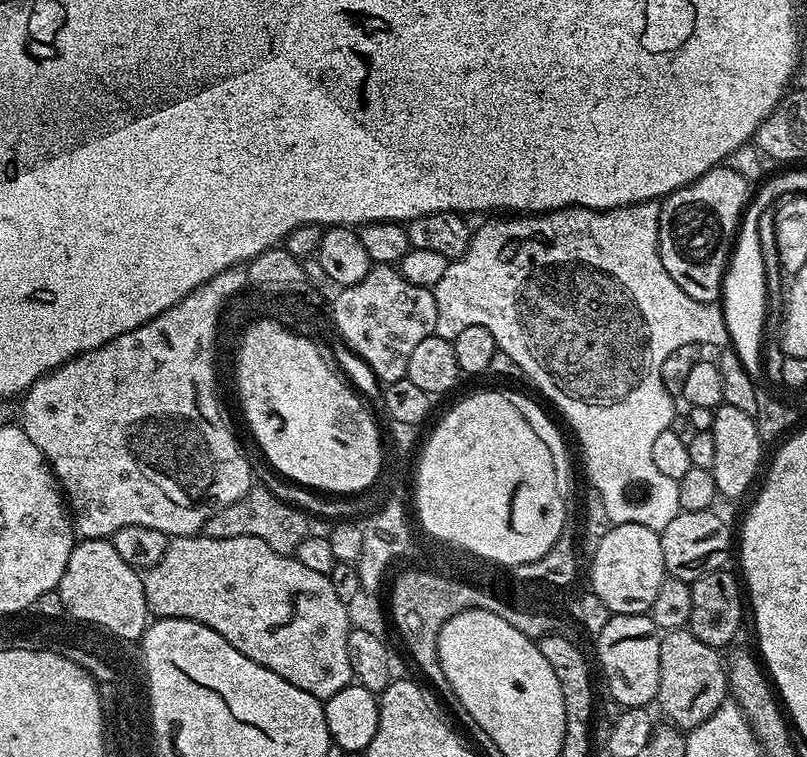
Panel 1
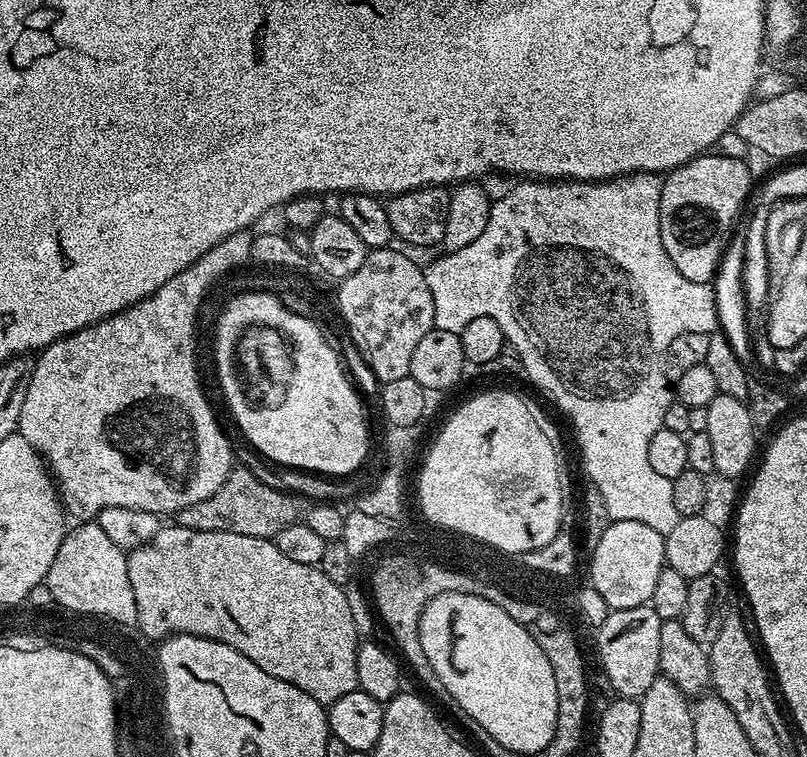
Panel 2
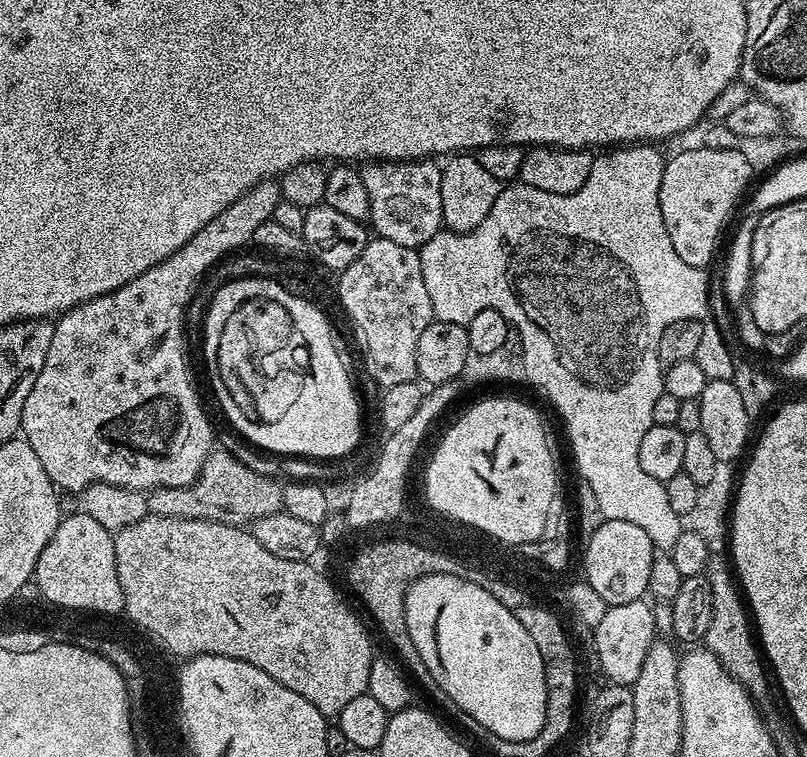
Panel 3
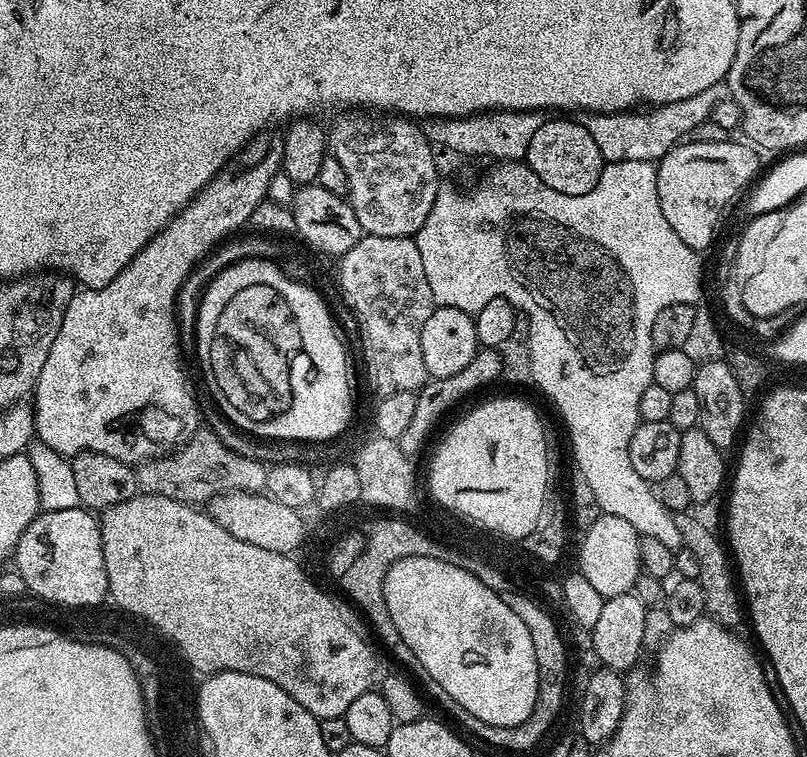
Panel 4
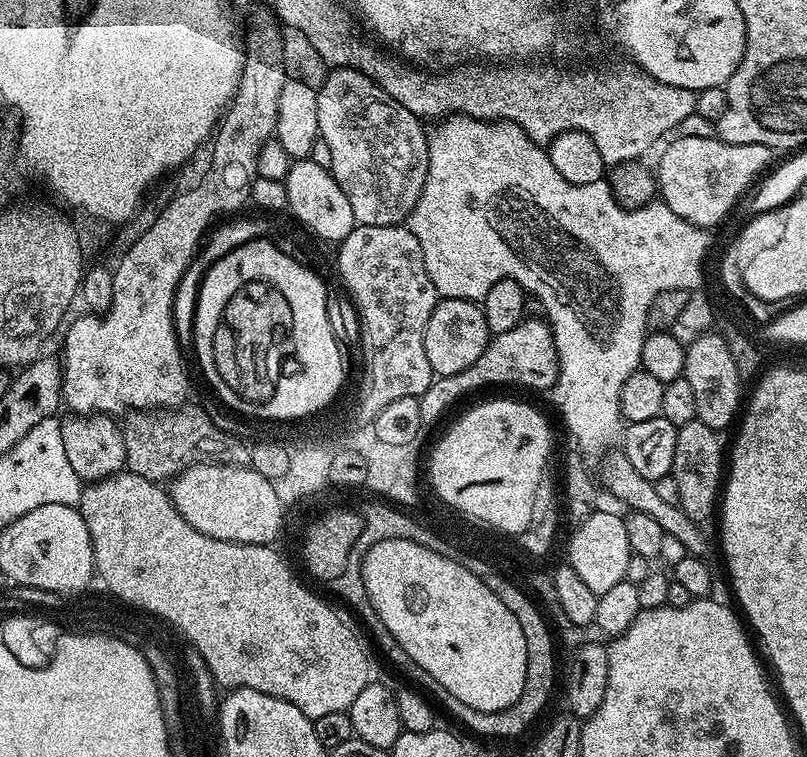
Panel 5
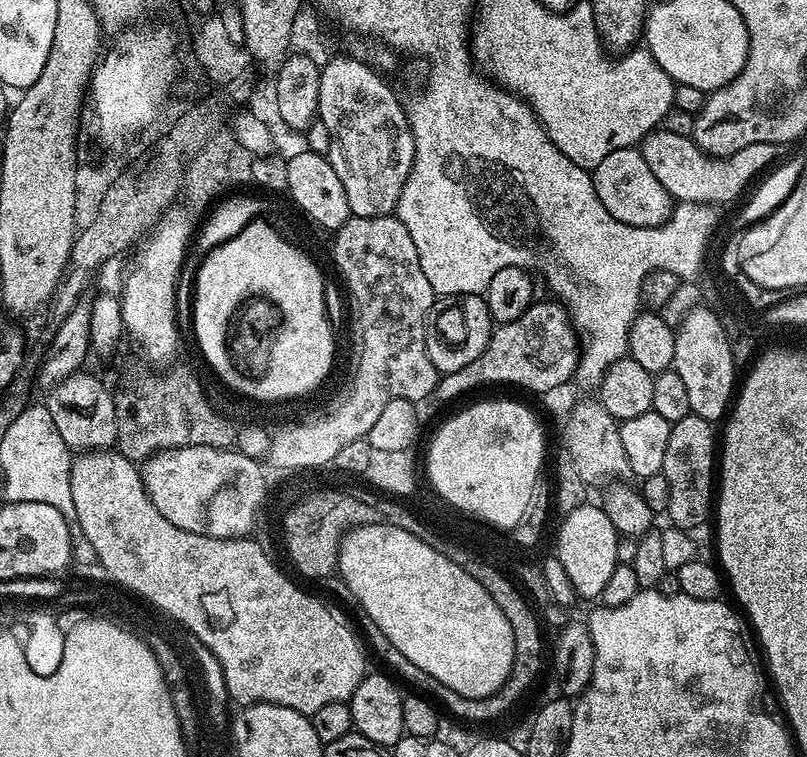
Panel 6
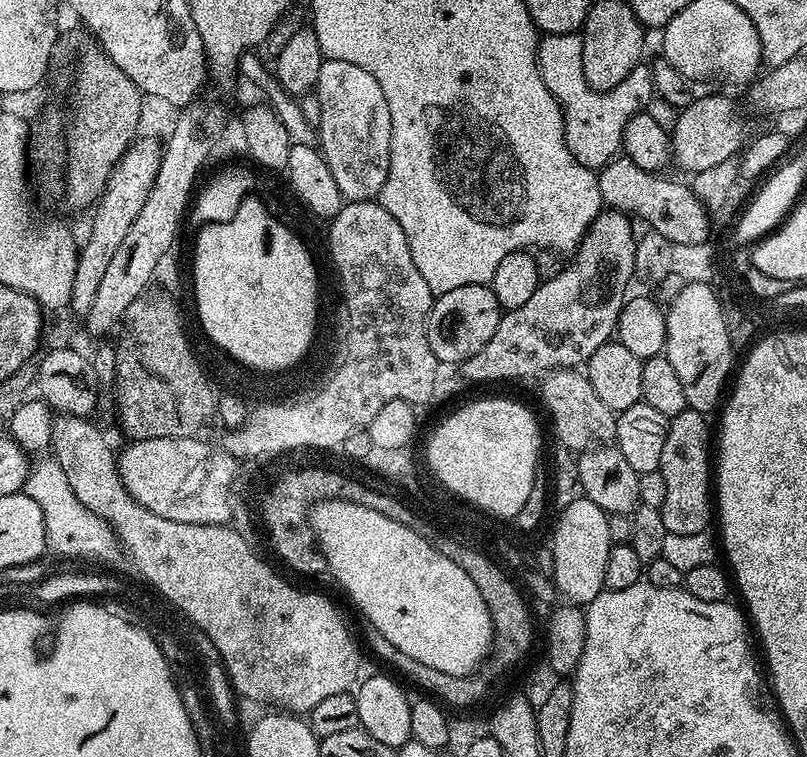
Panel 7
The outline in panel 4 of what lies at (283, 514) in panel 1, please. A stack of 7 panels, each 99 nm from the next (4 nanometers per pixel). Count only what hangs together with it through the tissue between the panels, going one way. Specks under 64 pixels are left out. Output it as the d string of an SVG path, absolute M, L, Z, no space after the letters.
M200 430L172 455L144 461L135 469L135 474L137 485L149 496L204 506L223 492L264 492L268 470L269 465L263 459L238 454L231 443L219 440L212 430Z

